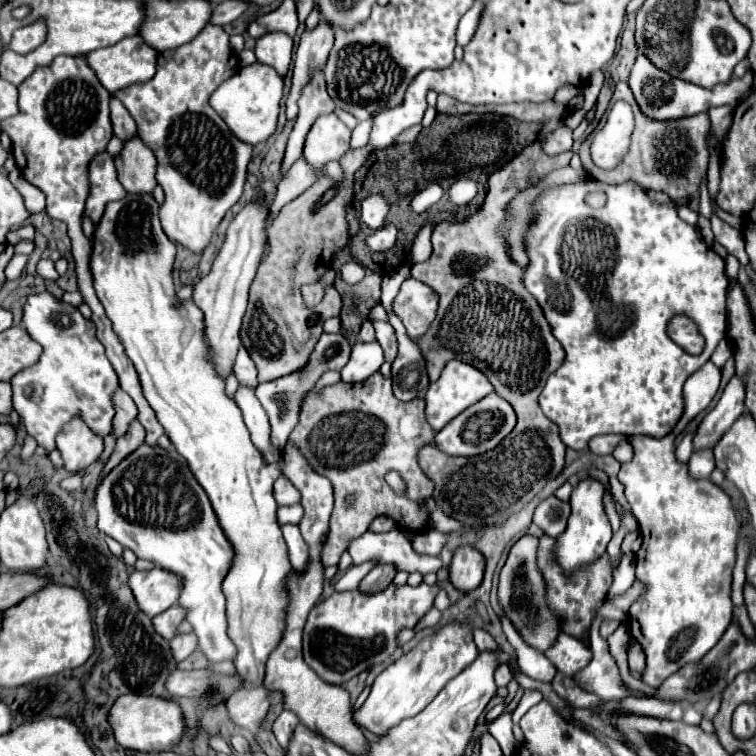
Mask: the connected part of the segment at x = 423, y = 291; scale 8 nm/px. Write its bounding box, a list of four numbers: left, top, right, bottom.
[392,277,438,341]

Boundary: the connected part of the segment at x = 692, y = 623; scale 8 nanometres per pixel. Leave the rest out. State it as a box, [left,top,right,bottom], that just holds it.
[618,361,740,687]

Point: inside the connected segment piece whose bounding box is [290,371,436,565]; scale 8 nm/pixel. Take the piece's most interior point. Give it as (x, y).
(354, 434)

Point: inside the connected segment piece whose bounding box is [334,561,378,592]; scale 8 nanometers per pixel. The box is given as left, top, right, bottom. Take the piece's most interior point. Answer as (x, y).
(351, 579)

